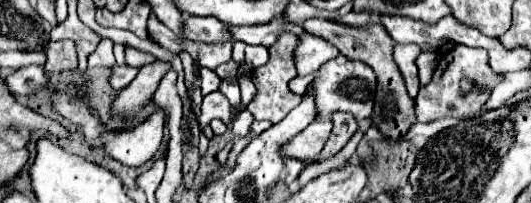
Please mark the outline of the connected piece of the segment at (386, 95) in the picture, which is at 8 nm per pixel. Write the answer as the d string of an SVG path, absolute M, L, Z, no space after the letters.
M308 19L302 23L308 31L312 31L314 35L324 37L326 41L330 41L342 55L346 55L348 59L358 59L366 65L370 65L378 77L378 85L376 85L376 103L374 103L374 113L372 113L372 123L376 129L380 129L380 133L384 135L384 139L388 143L400 143L402 137L410 131L410 127L416 123L416 101L408 95L406 91L406 83L402 73L398 71L398 65L394 61L394 45L396 41L390 37L390 33L386 31L386 27L382 27L382 23L374 23L366 35L362 35L362 27L346 27L346 25L336 25L330 21L322 21L322 19Z

